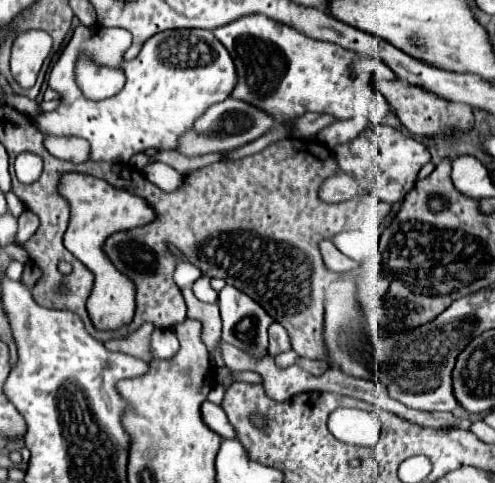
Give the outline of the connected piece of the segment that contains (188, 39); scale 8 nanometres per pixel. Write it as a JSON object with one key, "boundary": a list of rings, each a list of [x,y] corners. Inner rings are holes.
{"boundary":[[[103,25],[75,27],[71,41],[49,73],[49,87],[59,93],[61,103],[55,111],[33,117],[33,125],[45,137],[83,137],[91,145],[93,161],[127,163],[133,153],[141,153],[149,147],[173,149],[179,135],[185,133],[205,109],[227,99],[237,85],[233,59],[211,31],[171,29],[157,33],[145,41],[133,61],[123,61],[123,53],[129,45],[131,35],[125,29],[109,29]],[[81,55],[93,57],[93,61],[101,65],[121,69],[127,77],[121,93],[103,101],[87,101],[75,81],[75,65]]]}

